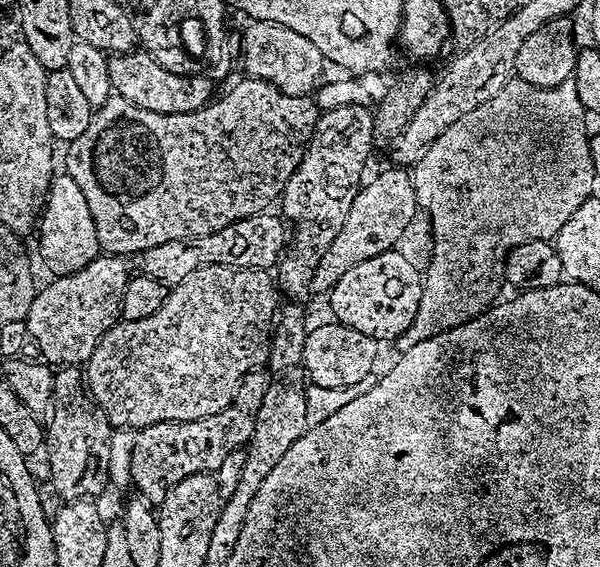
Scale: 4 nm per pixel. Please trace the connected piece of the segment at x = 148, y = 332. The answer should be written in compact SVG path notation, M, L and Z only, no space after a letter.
M214 264L193 270L189 278L185 278L168 291L165 302L161 302L161 310L157 310L157 314L149 314L149 318L117 322L99 339L85 365L85 383L88 392L95 399L95 405L107 415L108 422L115 430L138 430L145 426L153 426L157 422L189 422L197 418L209 418L225 410L235 401L235 392L239 389L244 374L266 365L267 351L271 345L271 325L275 323L277 311L275 296L277 297L276 281L261 268L230 268Z

